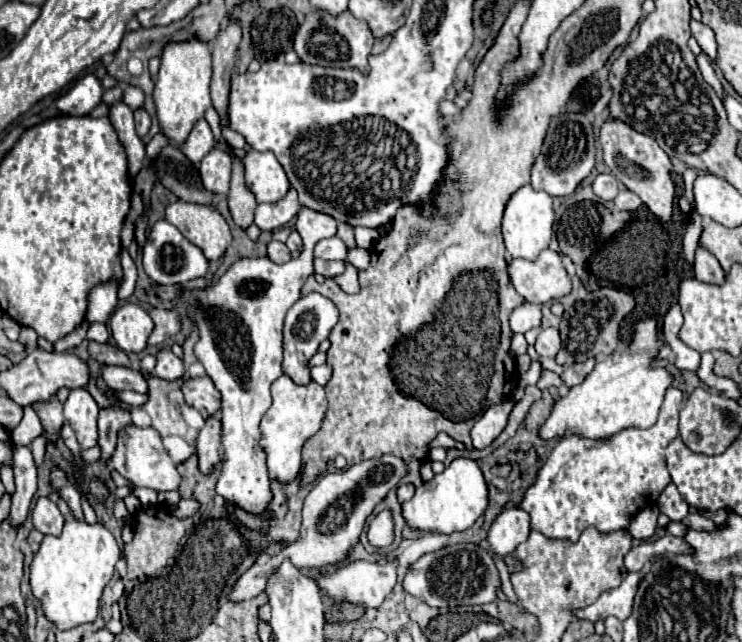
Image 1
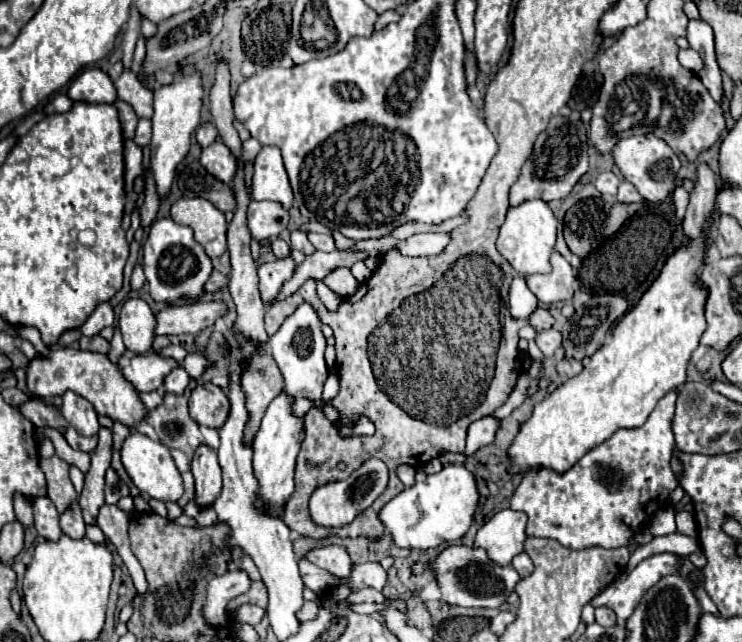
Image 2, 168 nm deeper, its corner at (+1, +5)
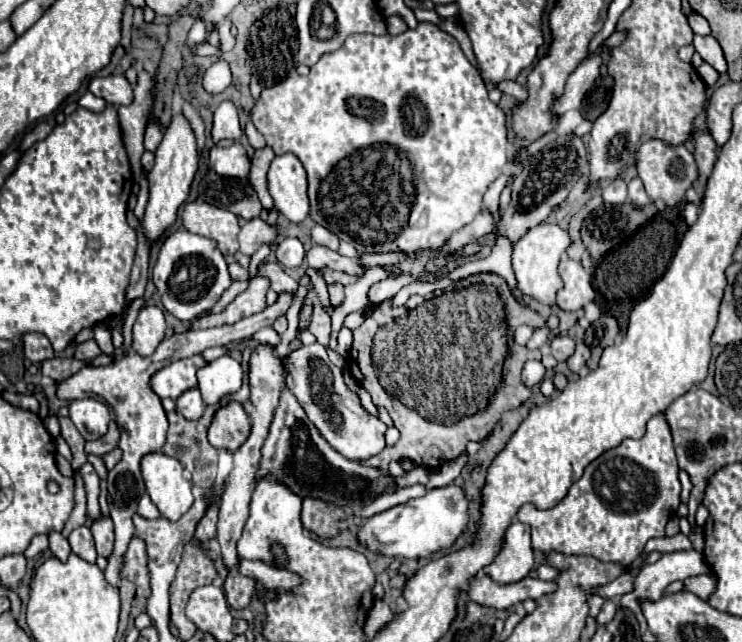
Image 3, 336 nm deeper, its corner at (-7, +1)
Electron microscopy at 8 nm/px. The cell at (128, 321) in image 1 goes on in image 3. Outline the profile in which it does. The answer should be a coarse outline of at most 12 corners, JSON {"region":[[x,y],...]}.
{"region":[[145,305],[133,325],[133,349],[151,355],[165,337],[165,317]]}

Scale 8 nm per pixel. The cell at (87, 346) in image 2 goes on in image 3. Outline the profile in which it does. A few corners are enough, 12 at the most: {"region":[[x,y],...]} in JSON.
{"region":[[93,339],[75,345],[75,359],[93,359],[101,351]]}

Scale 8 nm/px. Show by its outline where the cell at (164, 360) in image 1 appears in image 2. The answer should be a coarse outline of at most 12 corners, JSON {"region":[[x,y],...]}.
{"region":[[175,367],[165,377],[165,391],[183,393],[189,373]]}

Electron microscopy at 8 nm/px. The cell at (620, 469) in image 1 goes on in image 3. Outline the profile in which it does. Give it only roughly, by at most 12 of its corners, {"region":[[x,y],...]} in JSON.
{"region":[[665,417],[517,519],[545,555],[629,567],[679,507]]}

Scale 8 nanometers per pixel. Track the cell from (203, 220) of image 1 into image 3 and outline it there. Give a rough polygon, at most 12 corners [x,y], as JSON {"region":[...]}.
{"region":[[198,198],[183,207],[183,227],[239,249],[239,217]]}

